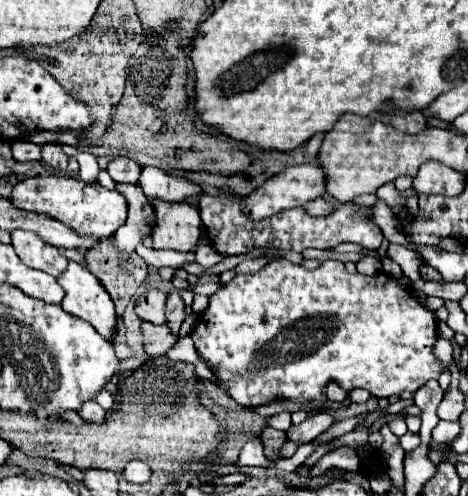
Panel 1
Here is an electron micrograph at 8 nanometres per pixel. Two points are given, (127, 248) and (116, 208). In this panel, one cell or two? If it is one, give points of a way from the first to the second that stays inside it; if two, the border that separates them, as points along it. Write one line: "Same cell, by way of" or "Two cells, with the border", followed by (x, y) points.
Two cells, with the border (112, 238), (115, 231), (122, 224), (126, 223), (127, 213), (129, 212), (129, 203), (127, 203), (126, 197), (122, 196), (122, 193), (116, 189)

